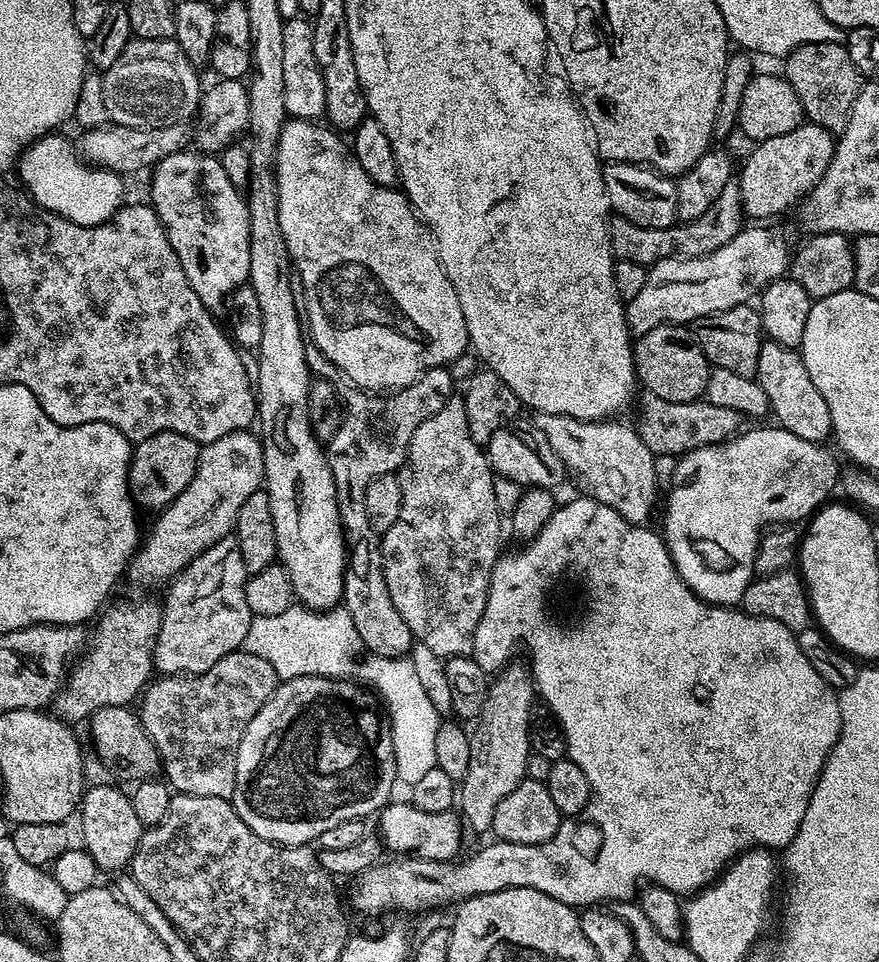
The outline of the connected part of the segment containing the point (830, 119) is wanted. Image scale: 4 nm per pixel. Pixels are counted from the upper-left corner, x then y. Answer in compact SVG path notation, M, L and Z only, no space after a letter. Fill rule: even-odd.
M810 42L789 52L782 64L782 75L790 82L794 94L798 94L805 117L830 133L843 132L862 87L860 71L850 62L847 47L843 43Z

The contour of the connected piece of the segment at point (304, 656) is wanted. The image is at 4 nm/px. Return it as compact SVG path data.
M293 606L282 610L282 614L253 616L242 648L266 658L281 681L299 676L333 676L335 680L355 678L364 682L369 676L376 683L375 691L392 724L397 781L410 786L436 767L435 742L442 713L434 710L434 702L430 702L430 694L421 685L411 659L367 656L362 638L358 638L358 630L354 630L354 622L350 622L350 614L343 606L327 610Z

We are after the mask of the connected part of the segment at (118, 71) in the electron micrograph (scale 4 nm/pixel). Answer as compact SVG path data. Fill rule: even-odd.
M133 39L114 66L103 69L104 108L113 124L131 128L157 128L185 123L197 115L202 87L197 65L188 61L175 39Z

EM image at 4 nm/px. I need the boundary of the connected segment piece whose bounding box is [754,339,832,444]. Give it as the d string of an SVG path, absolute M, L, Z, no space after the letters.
M765 339L760 346L758 370L754 379L766 392L771 415L773 417L776 415L777 422L790 435L797 436L800 440L809 440L812 444L832 436L830 406L826 406L826 398L822 398L818 386L814 386L810 370L806 370L804 358L797 349L787 348Z

